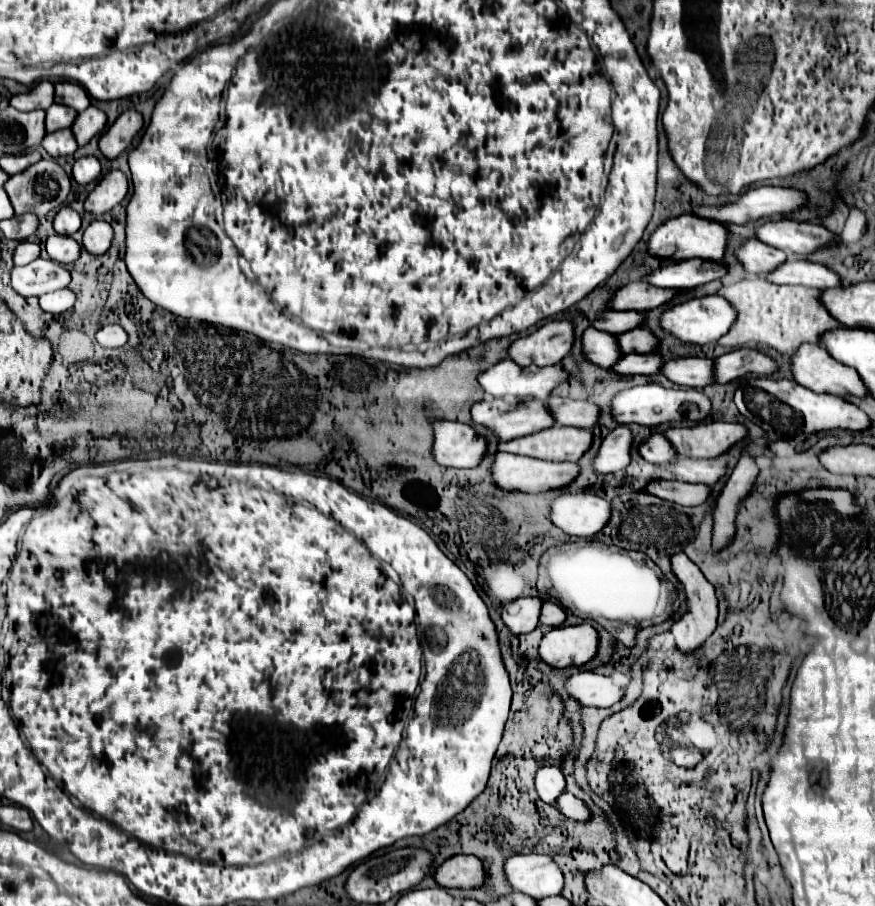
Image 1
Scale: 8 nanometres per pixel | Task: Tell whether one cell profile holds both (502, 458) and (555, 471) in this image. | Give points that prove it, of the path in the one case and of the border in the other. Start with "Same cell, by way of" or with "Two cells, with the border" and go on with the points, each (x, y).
Same cell, by way of (529, 467)

